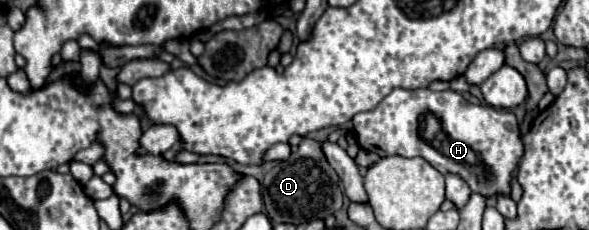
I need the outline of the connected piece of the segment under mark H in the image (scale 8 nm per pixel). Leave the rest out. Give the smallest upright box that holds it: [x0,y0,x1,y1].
[352,89,524,197]

